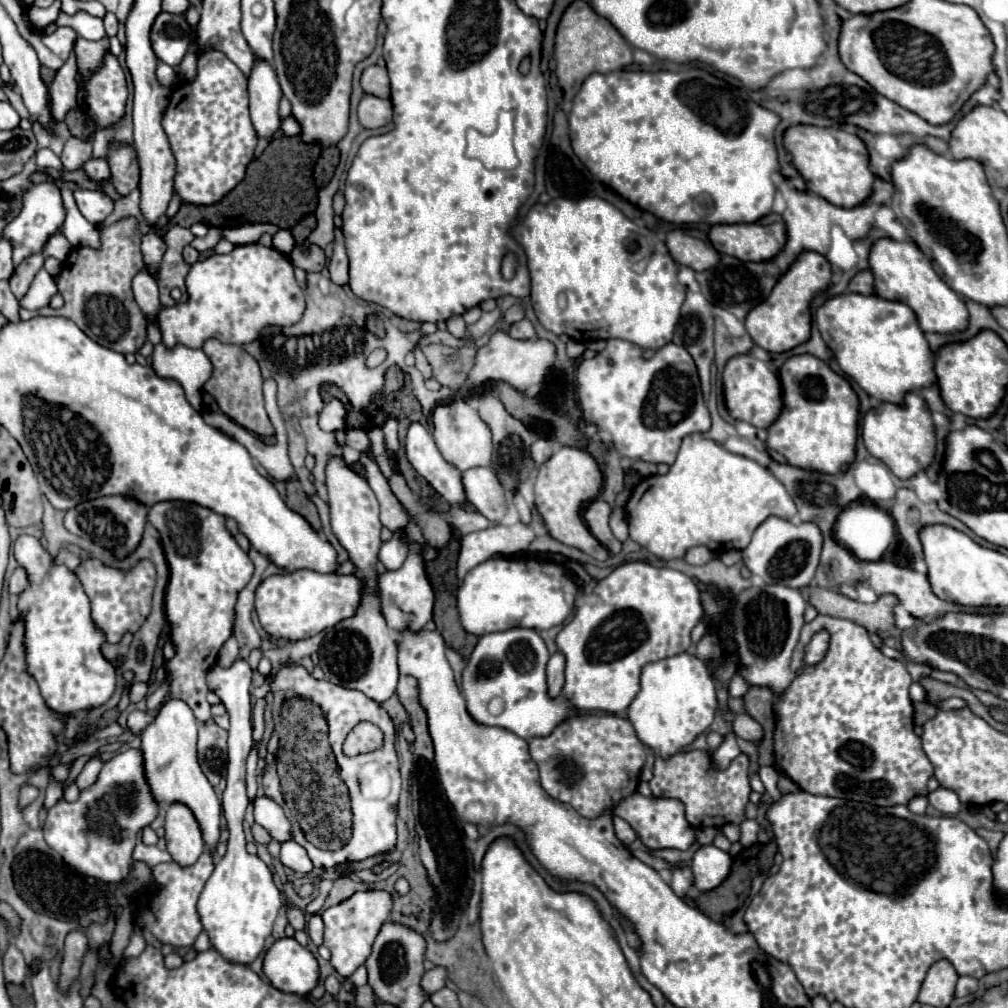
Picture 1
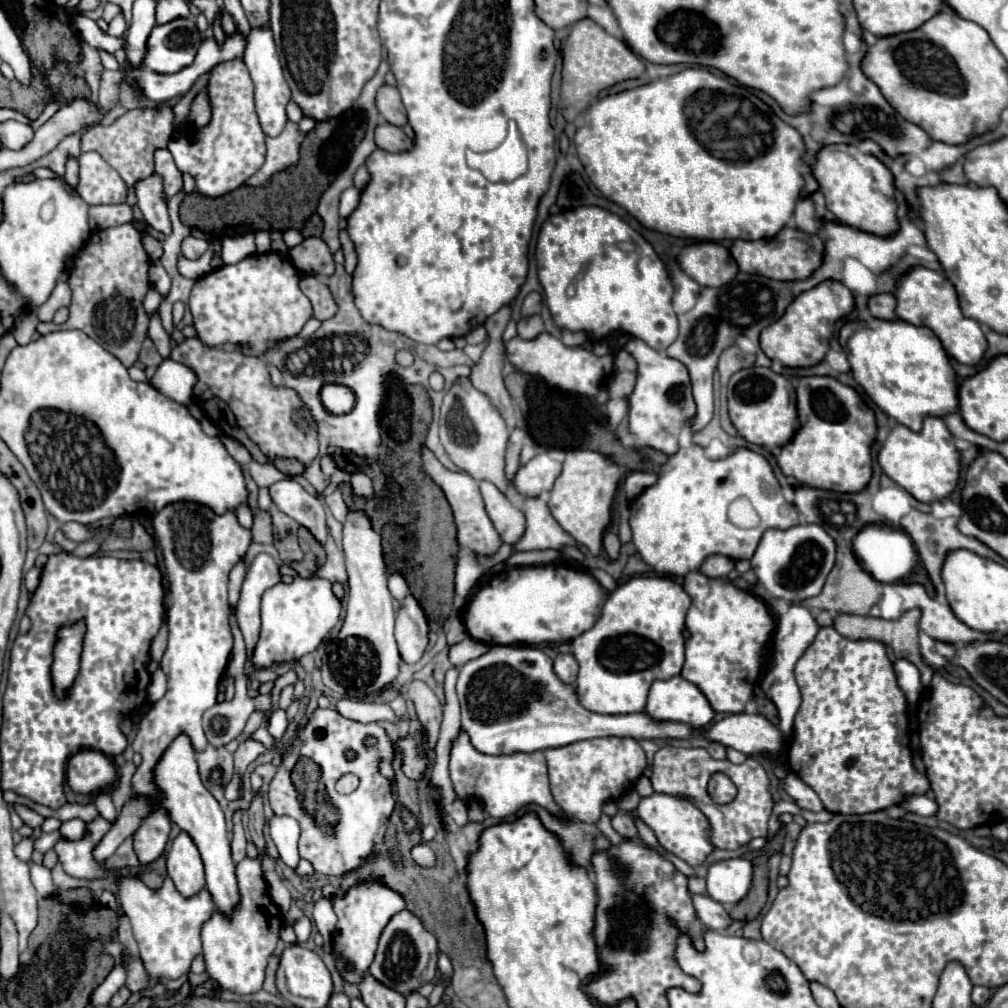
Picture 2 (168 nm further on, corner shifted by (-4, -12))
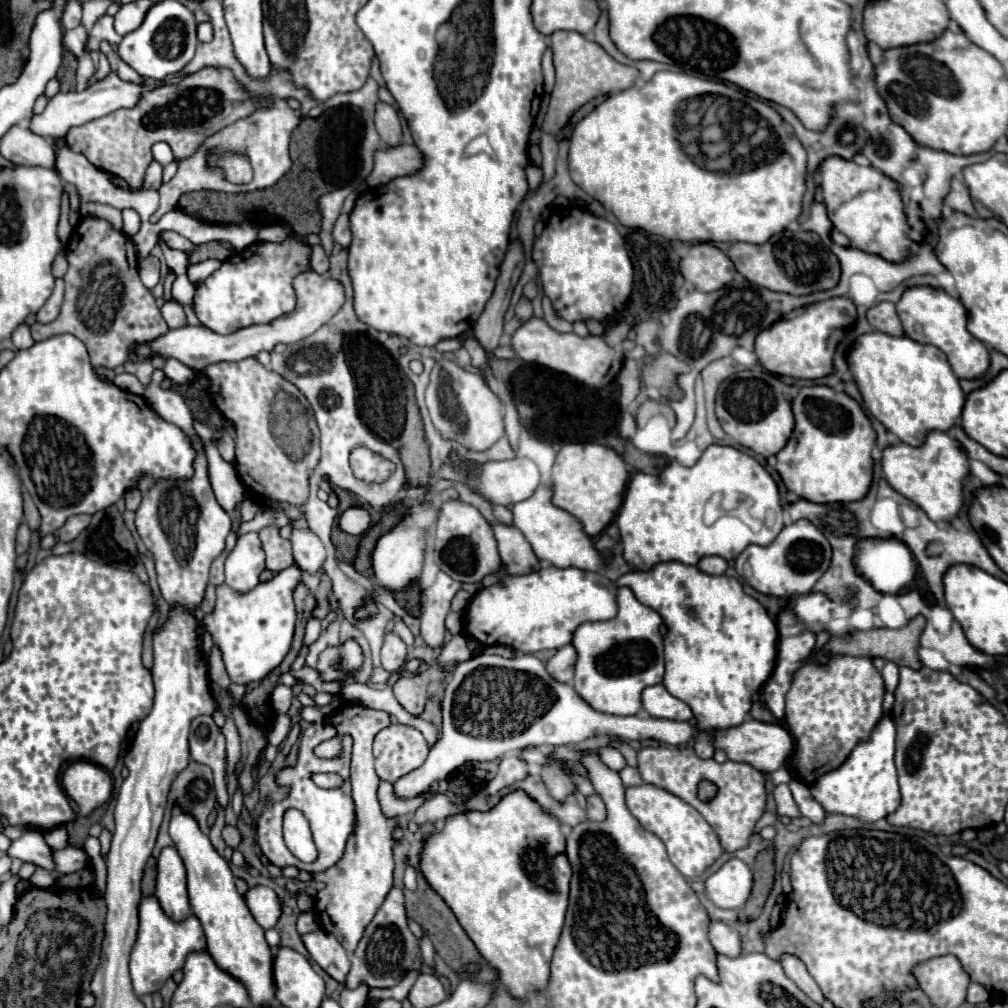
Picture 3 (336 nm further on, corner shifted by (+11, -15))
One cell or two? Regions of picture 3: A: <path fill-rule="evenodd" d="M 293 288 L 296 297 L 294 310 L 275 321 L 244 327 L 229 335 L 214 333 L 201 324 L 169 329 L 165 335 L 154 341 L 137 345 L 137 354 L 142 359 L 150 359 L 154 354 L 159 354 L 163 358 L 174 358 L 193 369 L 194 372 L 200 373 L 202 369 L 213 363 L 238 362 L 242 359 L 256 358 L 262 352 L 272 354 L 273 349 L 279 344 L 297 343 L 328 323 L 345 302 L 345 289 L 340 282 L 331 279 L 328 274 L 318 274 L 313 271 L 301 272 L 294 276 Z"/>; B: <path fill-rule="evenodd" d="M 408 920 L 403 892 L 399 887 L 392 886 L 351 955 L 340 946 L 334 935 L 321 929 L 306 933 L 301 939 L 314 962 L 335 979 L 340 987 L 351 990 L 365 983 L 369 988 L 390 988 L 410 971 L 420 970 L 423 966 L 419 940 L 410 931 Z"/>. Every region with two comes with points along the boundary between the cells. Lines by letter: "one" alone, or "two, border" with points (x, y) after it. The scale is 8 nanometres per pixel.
A: one
B: two, border (350, 955), (350, 967), (344, 986)

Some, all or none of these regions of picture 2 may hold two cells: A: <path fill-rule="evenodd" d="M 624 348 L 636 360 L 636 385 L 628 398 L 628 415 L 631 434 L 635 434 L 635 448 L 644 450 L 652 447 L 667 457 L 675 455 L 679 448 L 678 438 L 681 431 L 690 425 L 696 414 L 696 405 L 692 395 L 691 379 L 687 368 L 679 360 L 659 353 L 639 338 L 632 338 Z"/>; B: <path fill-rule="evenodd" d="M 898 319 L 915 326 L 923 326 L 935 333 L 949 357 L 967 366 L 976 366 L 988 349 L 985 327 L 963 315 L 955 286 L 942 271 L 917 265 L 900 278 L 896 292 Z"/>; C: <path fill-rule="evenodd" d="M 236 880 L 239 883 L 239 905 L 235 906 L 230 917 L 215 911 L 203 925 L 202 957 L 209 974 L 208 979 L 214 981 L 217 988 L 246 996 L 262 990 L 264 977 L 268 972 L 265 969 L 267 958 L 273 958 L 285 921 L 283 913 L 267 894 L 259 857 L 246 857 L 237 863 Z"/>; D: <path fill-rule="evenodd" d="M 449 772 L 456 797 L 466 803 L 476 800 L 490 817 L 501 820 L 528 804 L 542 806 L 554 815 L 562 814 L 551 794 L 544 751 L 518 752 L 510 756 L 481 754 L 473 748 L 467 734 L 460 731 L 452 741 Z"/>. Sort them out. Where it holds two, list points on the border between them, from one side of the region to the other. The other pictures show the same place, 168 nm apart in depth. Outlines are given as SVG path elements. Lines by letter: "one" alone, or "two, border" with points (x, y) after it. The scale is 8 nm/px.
A: one
B: one
C: one
D: one

